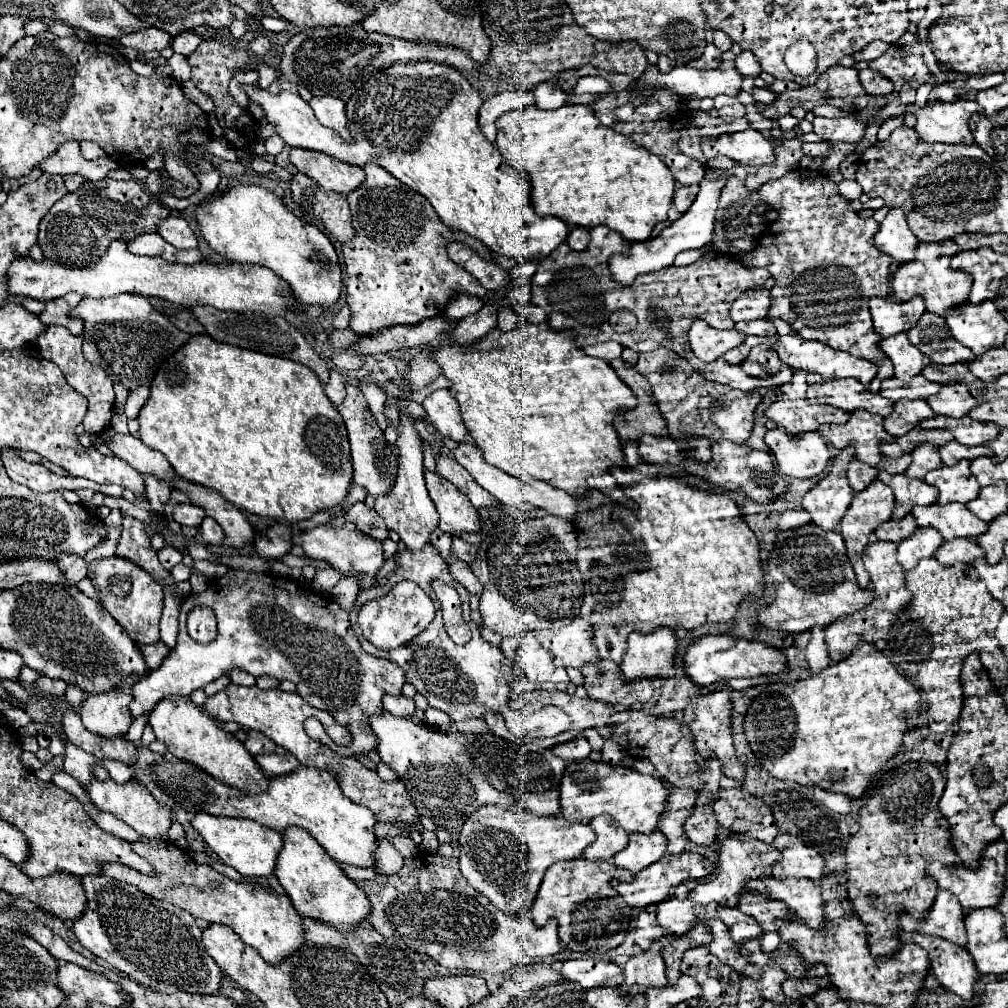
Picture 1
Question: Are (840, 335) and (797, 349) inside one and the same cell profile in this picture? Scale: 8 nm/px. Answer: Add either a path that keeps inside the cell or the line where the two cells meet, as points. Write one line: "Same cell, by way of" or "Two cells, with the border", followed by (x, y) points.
Two cells, with the border (794, 333), (799, 333), (804, 341), (824, 342), (831, 348), (847, 351), (853, 354), (853, 356), (872, 360), (878, 366), (876, 380)

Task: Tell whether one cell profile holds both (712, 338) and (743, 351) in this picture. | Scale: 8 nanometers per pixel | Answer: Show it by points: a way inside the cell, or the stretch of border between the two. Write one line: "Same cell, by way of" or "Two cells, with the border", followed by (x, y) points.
Two cells, with the border (722, 358), (729, 350), (732, 350), (733, 348), (736, 348), (737, 346), (744, 344)

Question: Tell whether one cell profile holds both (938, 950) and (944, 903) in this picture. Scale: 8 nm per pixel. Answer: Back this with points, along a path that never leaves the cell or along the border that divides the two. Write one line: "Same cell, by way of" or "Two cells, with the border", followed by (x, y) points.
Two cells, with the border (909, 935), (912, 933), (921, 933), (924, 935), (939, 937), (952, 943), (957, 943), (957, 946), (966, 947)

